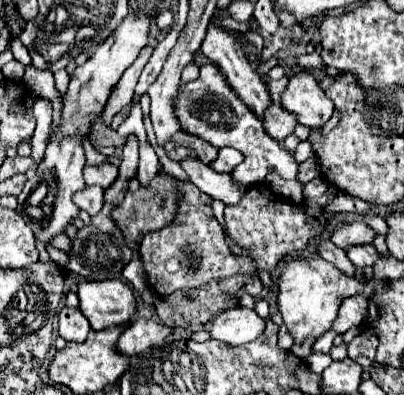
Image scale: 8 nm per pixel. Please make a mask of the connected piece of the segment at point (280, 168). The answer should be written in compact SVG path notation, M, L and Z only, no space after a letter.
M205 63L201 67L201 73L195 81L187 85L179 85L179 99L175 103L175 113L181 121L181 129L185 133L199 135L201 139L209 141L215 147L233 147L239 149L245 159L239 163L239 167L233 169L233 181L235 183L245 183L245 185L255 185L257 181L263 183L269 173L277 173L283 179L297 179L299 173L299 161L281 147L275 139L267 135L263 129L261 121L251 113L249 107L241 103L241 99L235 95L235 91L227 85L225 77L219 73L219 69L211 63Z

